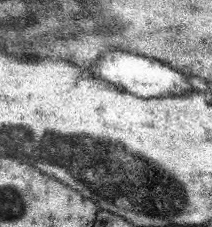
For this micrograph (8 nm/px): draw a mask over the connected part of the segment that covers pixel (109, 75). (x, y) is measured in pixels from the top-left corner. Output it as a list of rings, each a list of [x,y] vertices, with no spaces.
[[[116,49],[106,50],[97,62],[98,72],[102,74],[102,78],[106,78],[108,82],[114,82],[123,91],[138,95],[138,98],[180,96],[192,91],[190,90],[190,84],[186,82],[186,78],[180,72],[172,70],[168,64],[164,64],[160,60],[154,60],[154,58],[146,58],[146,56],[130,54],[124,49]]]

